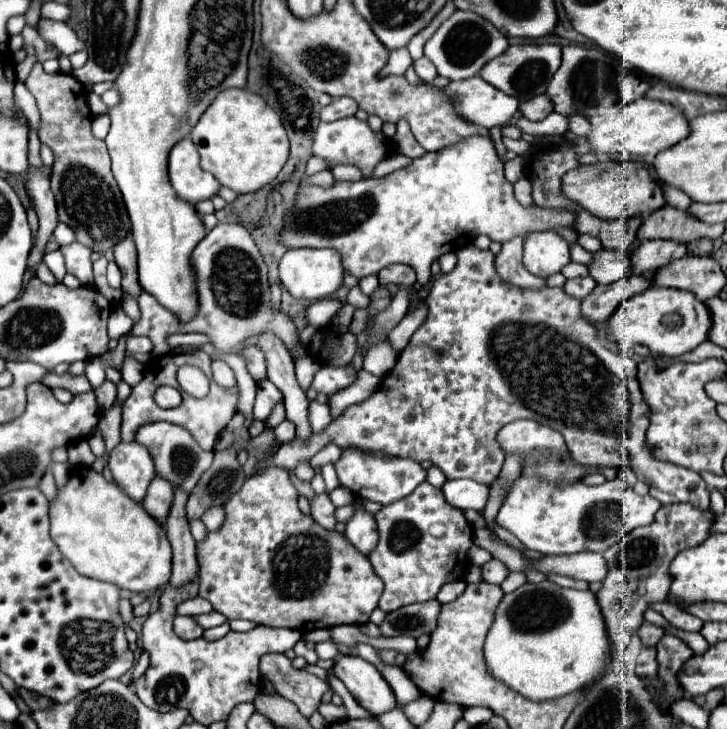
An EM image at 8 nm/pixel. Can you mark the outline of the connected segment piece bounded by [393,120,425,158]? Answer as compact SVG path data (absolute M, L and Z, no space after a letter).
M401 120L401 122L397 124L397 134L395 134L393 142L395 142L397 152L399 152L399 154L405 154L405 156L409 156L409 158L419 158L419 156L425 154L425 150L423 150L423 148L417 144L417 140L413 138L413 134L411 134L411 130L409 130L409 126L407 126L405 120Z

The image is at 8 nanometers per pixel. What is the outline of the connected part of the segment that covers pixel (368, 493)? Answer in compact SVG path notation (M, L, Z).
M343 450L343 456L335 464L335 470L337 470L341 486L349 488L353 494L357 494L361 498L367 498L371 502L379 502L383 506L409 496L427 478L427 472L421 468L421 464L411 458L379 460L373 456L365 456L357 450Z

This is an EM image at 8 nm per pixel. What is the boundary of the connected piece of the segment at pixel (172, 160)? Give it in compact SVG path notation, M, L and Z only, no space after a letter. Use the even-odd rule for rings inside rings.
M191 138L177 142L169 154L169 178L171 186L183 202L197 204L201 200L211 200L221 184L199 166L199 152Z

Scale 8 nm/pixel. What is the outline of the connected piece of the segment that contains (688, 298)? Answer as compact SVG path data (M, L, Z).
M651 286L647 292L627 298L617 308L617 312L611 316L611 336L625 348L647 344L655 356L683 356L707 340L711 324L711 312L707 310L707 304L691 296L691 292Z

